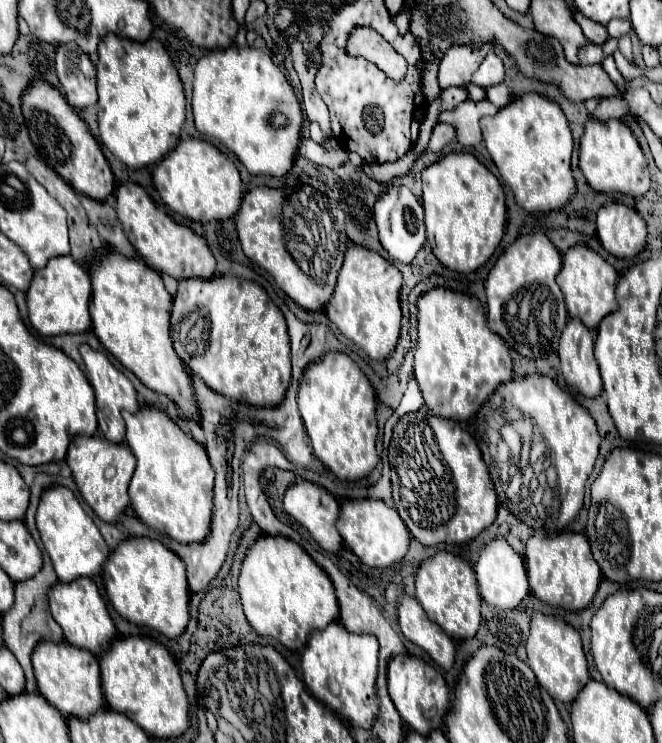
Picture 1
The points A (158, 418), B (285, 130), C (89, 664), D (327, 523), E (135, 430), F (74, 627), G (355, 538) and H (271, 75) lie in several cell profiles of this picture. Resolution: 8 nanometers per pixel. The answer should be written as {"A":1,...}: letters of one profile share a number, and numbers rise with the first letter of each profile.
{"A":1,"B":2,"C":3,"D":4,"E":1,"F":5,"G":6,"H":2}

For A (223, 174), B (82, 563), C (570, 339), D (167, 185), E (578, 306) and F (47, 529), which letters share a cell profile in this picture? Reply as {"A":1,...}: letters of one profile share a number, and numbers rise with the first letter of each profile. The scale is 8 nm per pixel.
{"A":1,"B":2,"C":3,"D":1,"E":4,"F":2}

